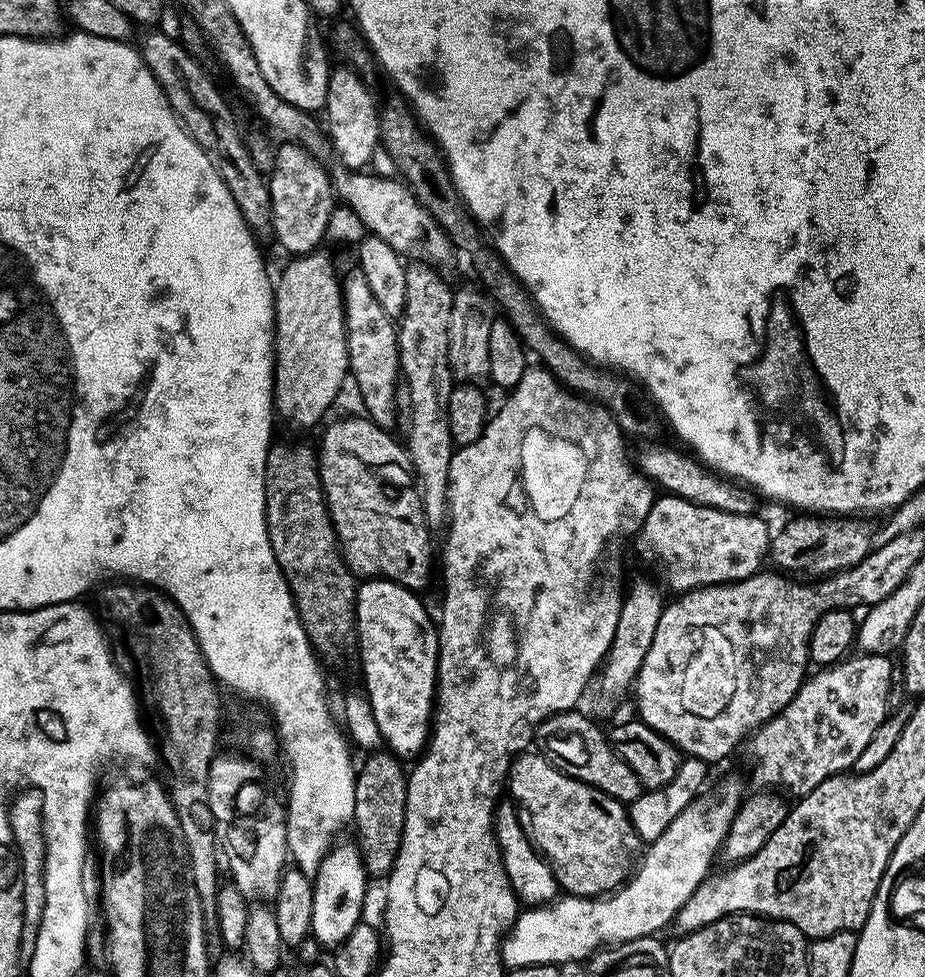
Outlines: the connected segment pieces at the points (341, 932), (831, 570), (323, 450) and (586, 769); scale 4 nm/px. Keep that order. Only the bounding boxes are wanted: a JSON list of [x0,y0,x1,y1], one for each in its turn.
[[310,843,366,950],[770,514,874,578],[318,416,432,590],[535,710,642,806]]

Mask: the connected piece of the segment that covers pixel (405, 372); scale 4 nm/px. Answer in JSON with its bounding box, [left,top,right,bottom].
[396,266,454,438]

